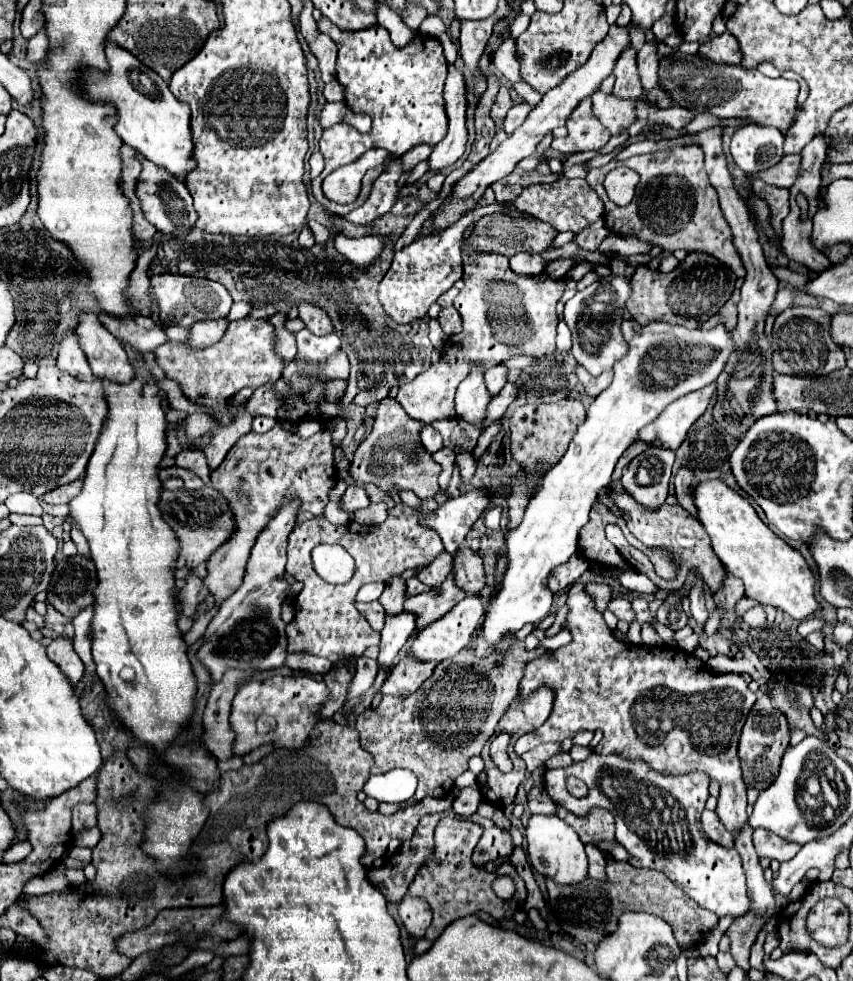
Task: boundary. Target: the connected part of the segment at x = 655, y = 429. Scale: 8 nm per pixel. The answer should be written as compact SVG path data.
M716 386L696 390L676 402L672 402L652 424L640 430L638 442L646 442L650 446L676 450L686 438L688 428L704 414L710 398L716 394Z

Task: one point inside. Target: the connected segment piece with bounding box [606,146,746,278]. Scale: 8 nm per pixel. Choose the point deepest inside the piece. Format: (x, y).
(675, 207)

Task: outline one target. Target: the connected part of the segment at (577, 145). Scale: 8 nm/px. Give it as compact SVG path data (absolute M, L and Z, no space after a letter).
M584 98L578 108L570 114L568 136L554 140L552 148L562 154L586 152L586 150L600 150L608 142L608 130L592 116L592 102Z

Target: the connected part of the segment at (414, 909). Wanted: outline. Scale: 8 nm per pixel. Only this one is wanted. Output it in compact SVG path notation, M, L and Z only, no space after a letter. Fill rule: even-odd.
M406 896L400 902L398 912L400 912L400 920L402 920L406 932L416 938L422 938L432 920L432 910L428 908L428 902L424 898Z

